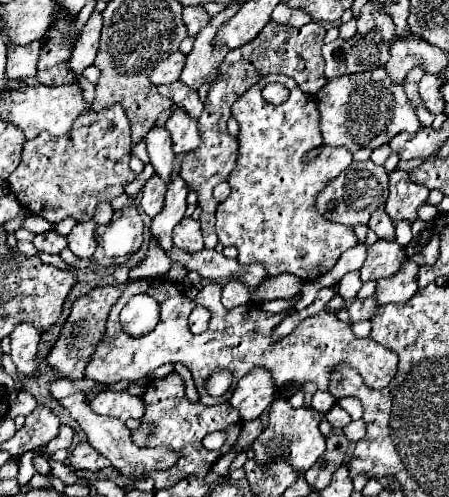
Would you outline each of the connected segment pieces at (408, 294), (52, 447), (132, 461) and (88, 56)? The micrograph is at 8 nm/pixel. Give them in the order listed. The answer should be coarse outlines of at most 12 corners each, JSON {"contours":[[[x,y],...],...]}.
{"contours":[[[419,265],[377,281],[379,305],[407,303],[419,291]],[[61,425],[59,435],[45,447],[49,453],[67,449],[73,439],[69,425]],[[85,393],[59,401],[87,441],[129,479],[173,467],[169,447],[141,449],[123,421],[91,411]],[[93,11],[75,45],[69,67],[83,73],[99,49],[103,13]]]}

